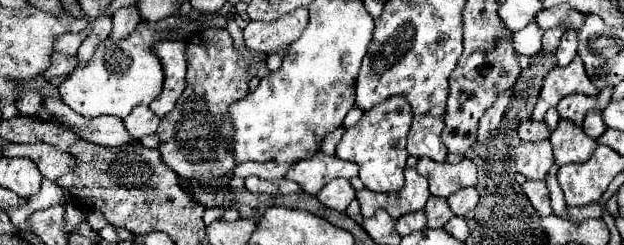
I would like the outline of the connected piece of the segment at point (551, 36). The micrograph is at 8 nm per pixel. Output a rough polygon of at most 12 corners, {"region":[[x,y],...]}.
{"region":[[550,28],[542,36],[542,54],[554,54],[564,30]]}

